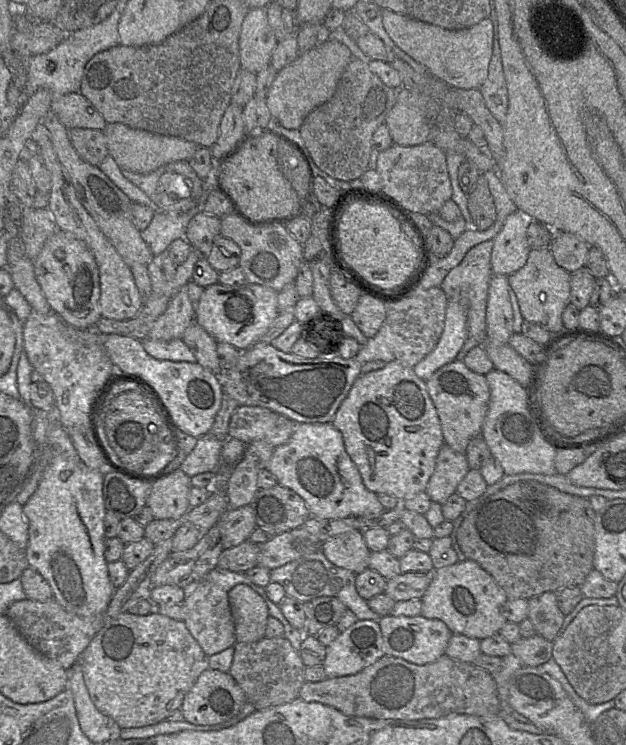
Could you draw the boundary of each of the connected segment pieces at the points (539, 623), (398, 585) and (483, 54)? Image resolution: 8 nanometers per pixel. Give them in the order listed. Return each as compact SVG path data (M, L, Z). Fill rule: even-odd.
M545 592L528 599L528 616L536 635L553 642L562 632L564 615L560 611L555 592Z
M400 573L386 581L384 593L395 602L421 599L431 581L432 573Z
M389 9L382 10L382 20L386 32L395 44L415 61L424 65L432 76L460 89L478 89L486 80L493 51L493 23L489 17L462 29L445 29Z

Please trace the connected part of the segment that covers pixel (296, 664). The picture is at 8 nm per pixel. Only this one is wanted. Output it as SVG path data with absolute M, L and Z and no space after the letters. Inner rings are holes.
M284 637L266 638L254 643L236 642L229 674L243 690L246 702L256 710L286 704L299 697L305 682L304 669L299 651Z

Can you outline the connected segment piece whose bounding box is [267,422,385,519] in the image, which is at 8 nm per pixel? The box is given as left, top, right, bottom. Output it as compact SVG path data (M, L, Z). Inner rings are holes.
M331 422L298 423L296 425L296 430L294 431L290 439L284 444L281 444L273 449L271 459L267 465L267 469L275 476L275 478L277 479L277 483L293 490L305 501L310 511L310 516L314 516L320 519L344 519L347 517L375 517L385 511L385 508L381 505L381 503L378 500L377 494L368 490L365 487L357 466L345 450L341 432Z

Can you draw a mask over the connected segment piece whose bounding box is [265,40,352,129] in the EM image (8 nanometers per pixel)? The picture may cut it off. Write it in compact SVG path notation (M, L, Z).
M326 40L299 55L277 73L267 92L265 100L272 119L286 129L299 129L312 110L334 95L339 80L351 60L349 48L336 40Z

